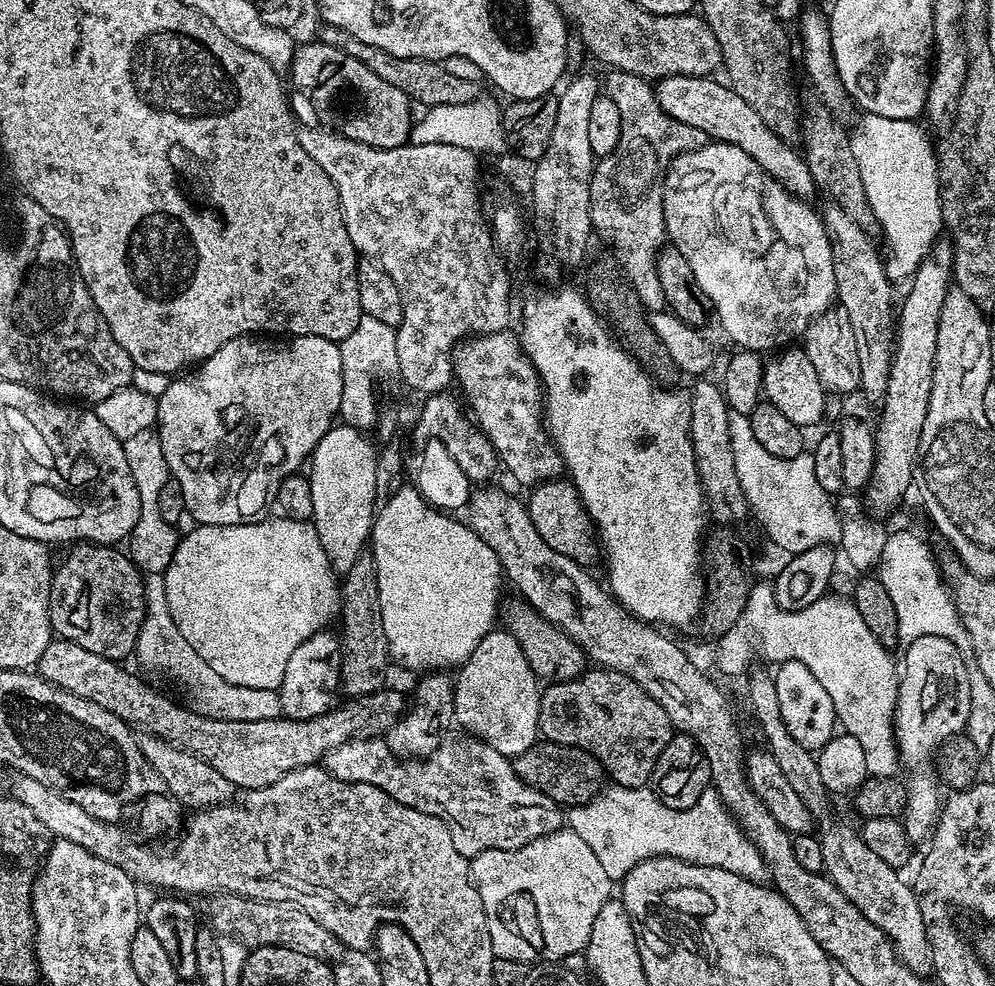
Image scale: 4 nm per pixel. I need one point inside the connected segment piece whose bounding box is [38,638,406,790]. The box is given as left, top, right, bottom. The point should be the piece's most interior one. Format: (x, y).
(249, 754)

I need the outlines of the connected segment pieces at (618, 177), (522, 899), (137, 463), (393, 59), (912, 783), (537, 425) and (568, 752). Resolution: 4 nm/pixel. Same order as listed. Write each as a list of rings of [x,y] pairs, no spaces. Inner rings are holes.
[[[609,71],[606,95],[618,106],[618,114],[622,114],[622,134],[618,138],[618,146],[609,156],[599,157],[592,170],[590,182],[590,218],[597,237],[601,236],[612,247],[615,263],[625,280],[632,285],[638,298],[644,303],[649,313],[662,312],[668,308],[666,294],[662,294],[662,282],[658,278],[658,262],[660,249],[666,244],[664,226],[664,178],[666,169],[672,165],[676,157],[684,152],[698,150],[710,143],[708,135],[694,126],[686,126],[686,122],[672,120],[656,97],[655,87],[643,76],[635,76],[629,72]],[[640,156],[648,156],[648,168],[644,168],[644,160]]]
[[[571,830],[543,836],[514,850],[486,850],[471,857],[470,871],[472,883],[482,898],[488,924],[494,916],[530,916],[530,944],[548,942],[548,946],[542,946],[542,962],[560,962],[566,956],[583,953],[590,942],[590,932],[597,920],[598,910],[614,896],[614,882],[606,870],[602,870],[602,862],[598,862],[594,850],[590,850],[590,846],[586,846],[586,842],[582,842],[582,838]]]
[[[148,428],[139,431],[137,435],[131,435],[122,443],[126,462],[130,465],[130,474],[134,474],[134,482],[138,486],[138,494],[140,495],[140,517],[134,526],[132,535],[126,541],[126,552],[132,557],[132,563],[143,573],[162,574],[168,569],[174,558],[178,535],[176,536],[177,529],[168,524],[166,518],[162,518],[162,514],[158,510],[158,494],[170,478],[166,466],[166,454],[162,454],[160,433]]]
[[[324,24],[321,29],[319,39],[323,43],[340,48],[346,54],[358,58],[366,66],[370,66],[370,70],[374,70],[374,74],[378,74],[378,78],[386,78],[386,82],[390,82],[390,86],[398,86],[398,90],[405,92],[417,105],[462,106],[462,102],[474,102],[481,99],[481,81],[471,81],[451,75],[444,69],[443,63],[434,60],[419,60],[418,58],[398,58],[394,54],[386,54],[386,50],[378,50],[378,46],[358,42],[358,38],[346,34],[346,30],[336,28],[333,24]]]
[[[923,636],[917,640],[907,641],[908,648],[908,744],[899,747],[899,761],[908,767],[906,779],[906,799],[902,813],[905,834],[909,841],[927,841],[932,829],[936,827],[936,819],[942,807],[942,785],[936,775],[934,763],[941,746],[952,736],[959,736],[967,729],[972,719],[972,699],[970,690],[972,682],[968,679],[968,664],[960,657],[961,649],[954,642],[941,636]]]
[[[511,331],[490,332],[477,335],[475,338],[465,339],[456,345],[450,356],[450,368],[456,371],[460,379],[460,388],[464,391],[463,399],[468,399],[467,407],[472,407],[471,415],[478,425],[479,431],[492,444],[499,463],[508,467],[508,472],[520,484],[535,486],[545,480],[557,479],[565,471],[564,460],[555,447],[546,444],[546,425],[542,419],[542,385],[527,356],[524,355],[520,341]]]
[[[544,740],[530,746],[521,756],[512,760],[512,769],[534,790],[546,794],[558,805],[575,806],[595,798],[606,784],[606,773],[598,758],[578,746],[555,744]]]

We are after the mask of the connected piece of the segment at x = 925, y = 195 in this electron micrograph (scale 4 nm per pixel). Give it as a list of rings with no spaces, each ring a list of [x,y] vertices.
[[[864,114],[861,115],[860,125],[857,126],[856,132],[851,133],[852,138],[852,149],[854,150],[854,158],[858,158],[858,174],[862,174],[862,186],[864,187],[864,193],[868,199],[868,205],[872,211],[873,221],[884,231],[884,244],[888,247],[886,250],[886,259],[884,262],[884,269],[888,275],[889,280],[893,282],[899,282],[899,280],[907,281],[914,275],[921,261],[924,260],[924,255],[928,252],[929,248],[932,247],[937,236],[942,230],[942,221],[940,218],[940,174],[938,171],[938,165],[936,163],[936,154],[933,145],[927,144],[924,141],[924,132],[919,128],[916,120],[899,121],[895,118],[884,118],[874,115]]]

